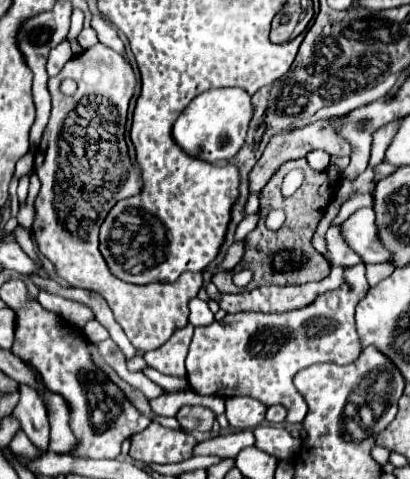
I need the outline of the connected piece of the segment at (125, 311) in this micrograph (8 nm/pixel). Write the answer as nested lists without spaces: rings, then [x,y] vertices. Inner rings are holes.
[[[95,44],[73,56],[57,76],[49,78],[53,108],[35,152],[35,172],[41,180],[41,190],[35,200],[33,236],[39,252],[55,264],[57,274],[69,286],[99,292],[131,344],[141,352],[149,352],[163,346],[177,328],[187,326],[187,304],[201,290],[203,278],[201,272],[185,272],[173,284],[135,286],[115,278],[99,252],[99,226],[111,206],[141,192],[141,176],[131,166],[125,142],[127,110],[135,84],[133,68],[105,44]],[[65,78],[77,84],[73,96],[65,96],[59,90]]]

